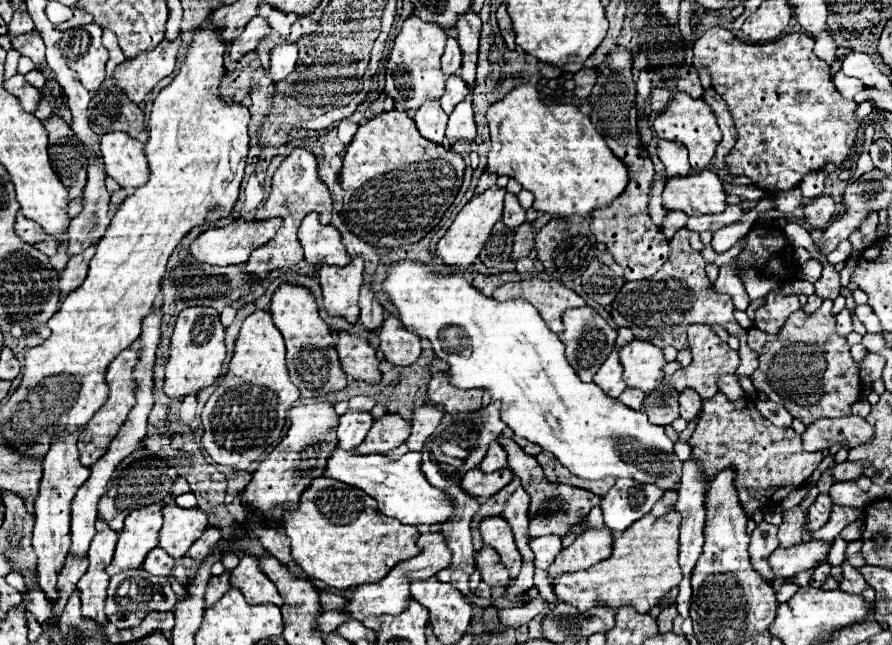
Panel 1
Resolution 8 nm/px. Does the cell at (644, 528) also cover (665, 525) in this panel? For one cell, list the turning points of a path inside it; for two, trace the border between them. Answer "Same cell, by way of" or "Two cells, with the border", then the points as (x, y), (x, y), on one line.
Same cell, by way of (660, 528)

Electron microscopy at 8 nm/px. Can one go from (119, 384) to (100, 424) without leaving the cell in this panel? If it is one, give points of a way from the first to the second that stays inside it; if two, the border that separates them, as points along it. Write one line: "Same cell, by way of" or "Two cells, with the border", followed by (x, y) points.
Same cell, by way of (111, 403)

